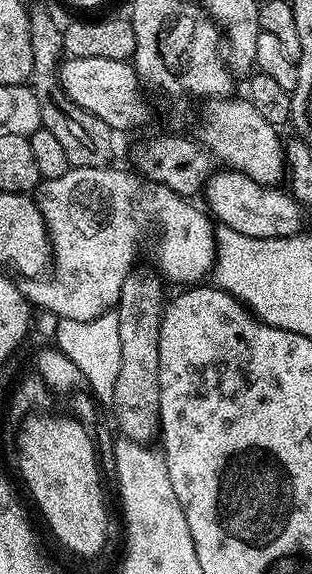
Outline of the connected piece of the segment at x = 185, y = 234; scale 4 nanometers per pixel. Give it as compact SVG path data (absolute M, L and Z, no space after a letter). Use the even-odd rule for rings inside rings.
M76 166L64 176L45 179L36 191L36 201L50 234L52 273L41 280L27 281L24 293L35 307L43 306L44 309L67 318L62 320L70 324L87 322L101 314L109 314L112 308L117 307L120 288L124 288L124 280L136 266L134 246L141 244L142 237L149 230L155 230L162 241L158 246L156 266L163 279L186 282L182 284L198 284L205 279L202 277L205 274L207 277L214 268L218 243L216 226L211 215L201 205L193 206L193 201L180 197L167 186L151 182L137 173L134 175L126 170L117 170L116 166Z

